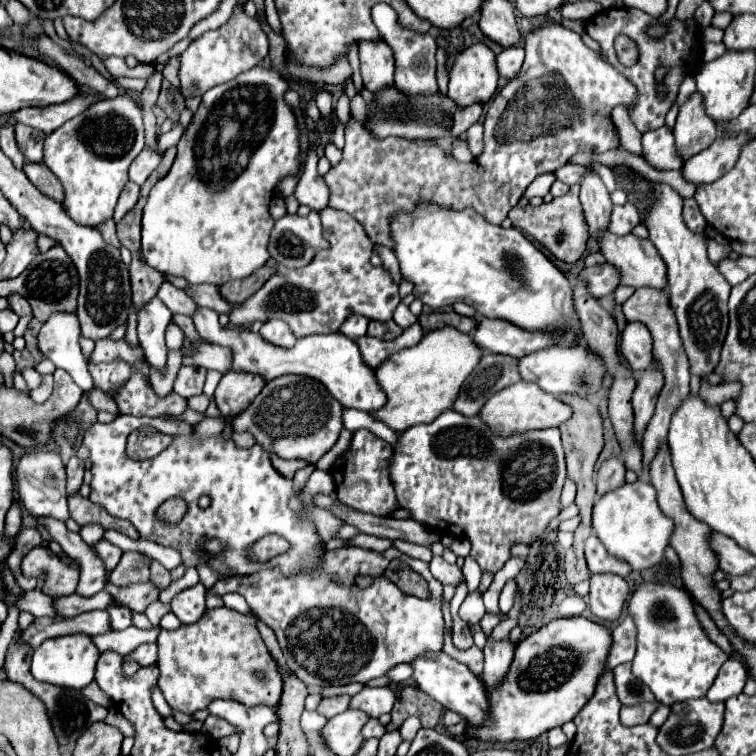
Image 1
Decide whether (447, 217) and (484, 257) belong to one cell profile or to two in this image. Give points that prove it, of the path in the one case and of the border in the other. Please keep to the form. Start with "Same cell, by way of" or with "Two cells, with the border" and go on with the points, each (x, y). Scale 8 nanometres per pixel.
Same cell, by way of (461, 241)

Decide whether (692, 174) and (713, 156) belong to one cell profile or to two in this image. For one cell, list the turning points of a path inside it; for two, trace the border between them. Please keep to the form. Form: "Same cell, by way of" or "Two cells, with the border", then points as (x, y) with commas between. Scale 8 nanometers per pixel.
Same cell, by way of (704, 166)

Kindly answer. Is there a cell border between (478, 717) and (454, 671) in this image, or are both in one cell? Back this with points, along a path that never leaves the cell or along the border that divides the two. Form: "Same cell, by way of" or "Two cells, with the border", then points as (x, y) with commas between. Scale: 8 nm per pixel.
Same cell, by way of (468, 710)

